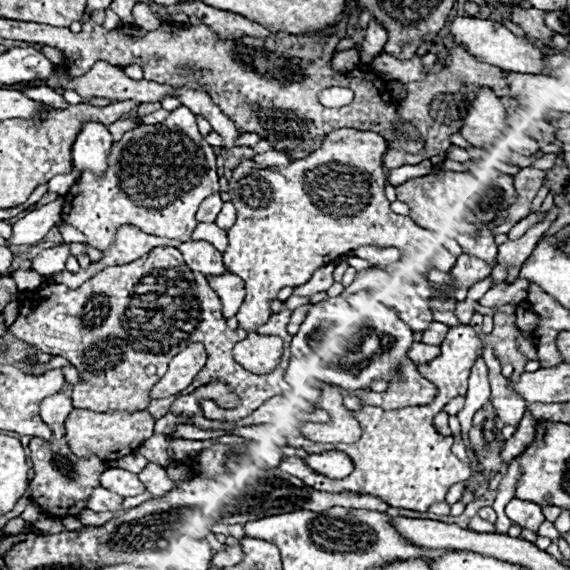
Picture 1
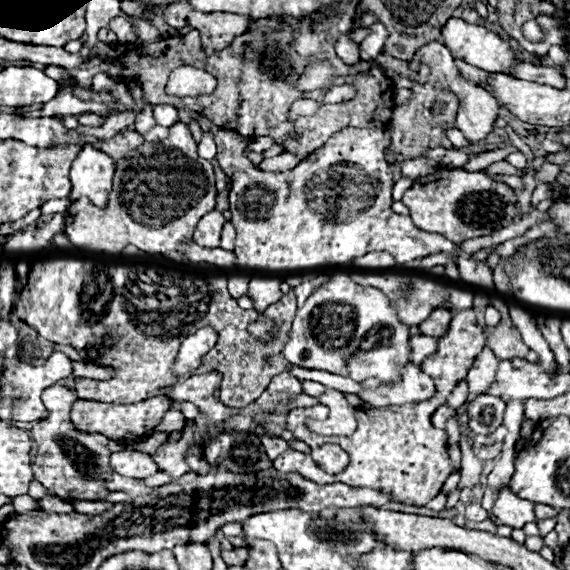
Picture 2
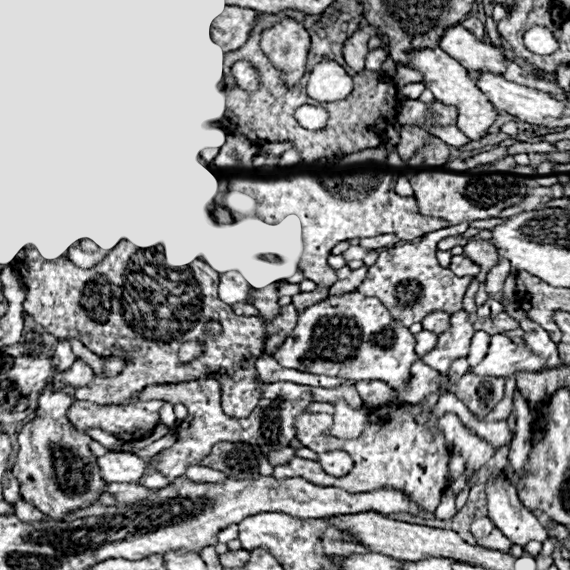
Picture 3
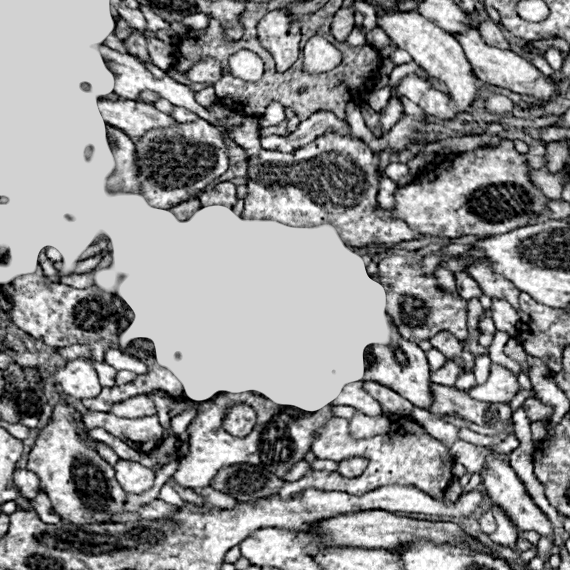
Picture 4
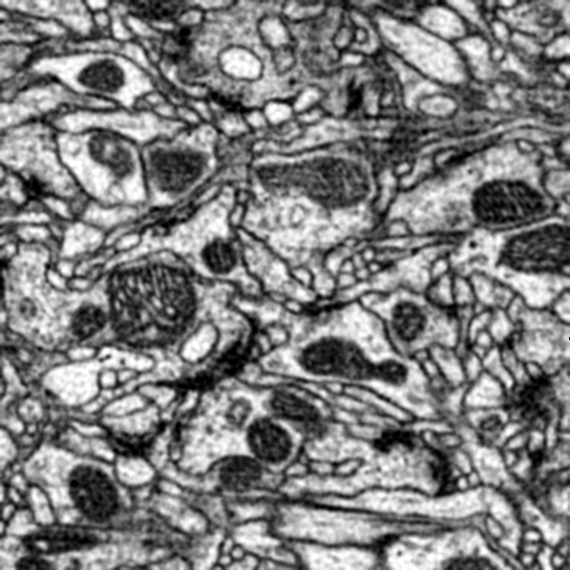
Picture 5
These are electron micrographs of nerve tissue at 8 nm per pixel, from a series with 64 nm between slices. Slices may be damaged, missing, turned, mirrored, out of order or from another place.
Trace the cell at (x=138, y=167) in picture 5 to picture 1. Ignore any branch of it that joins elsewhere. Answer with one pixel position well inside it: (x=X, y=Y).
(x=90, y=152)

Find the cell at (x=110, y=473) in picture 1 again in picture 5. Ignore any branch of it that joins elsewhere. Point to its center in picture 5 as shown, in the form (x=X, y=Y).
(x=135, y=471)

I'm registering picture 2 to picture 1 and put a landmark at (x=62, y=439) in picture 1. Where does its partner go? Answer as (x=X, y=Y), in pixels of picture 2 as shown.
(x=67, y=425)

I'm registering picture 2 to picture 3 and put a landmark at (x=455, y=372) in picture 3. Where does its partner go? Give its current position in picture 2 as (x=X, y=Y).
(x=456, y=389)

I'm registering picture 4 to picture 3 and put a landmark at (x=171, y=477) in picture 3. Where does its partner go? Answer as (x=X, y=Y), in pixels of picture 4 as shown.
(x=177, y=494)

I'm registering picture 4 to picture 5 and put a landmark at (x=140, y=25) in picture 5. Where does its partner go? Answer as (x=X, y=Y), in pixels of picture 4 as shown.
(x=147, y=23)

